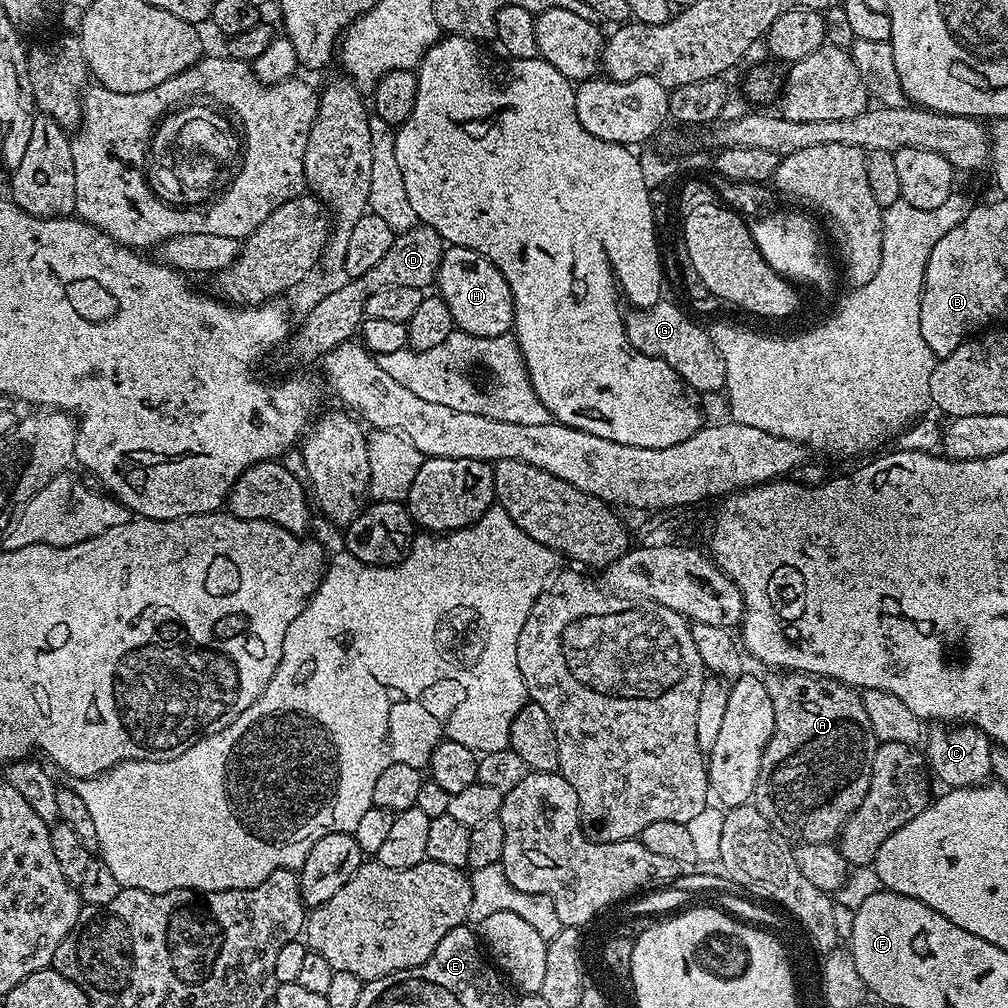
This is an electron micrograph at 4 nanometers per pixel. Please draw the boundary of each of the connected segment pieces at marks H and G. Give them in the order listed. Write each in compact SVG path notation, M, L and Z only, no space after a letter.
M457 244L445 247L434 281L438 295L450 306L457 329L471 336L494 338L513 331L516 315L512 291L503 274L482 254Z
M661 298L648 308L623 313L626 338L642 354L656 356L670 366L697 394L720 392L726 382L726 362L708 336L705 325L695 324L676 304Z

